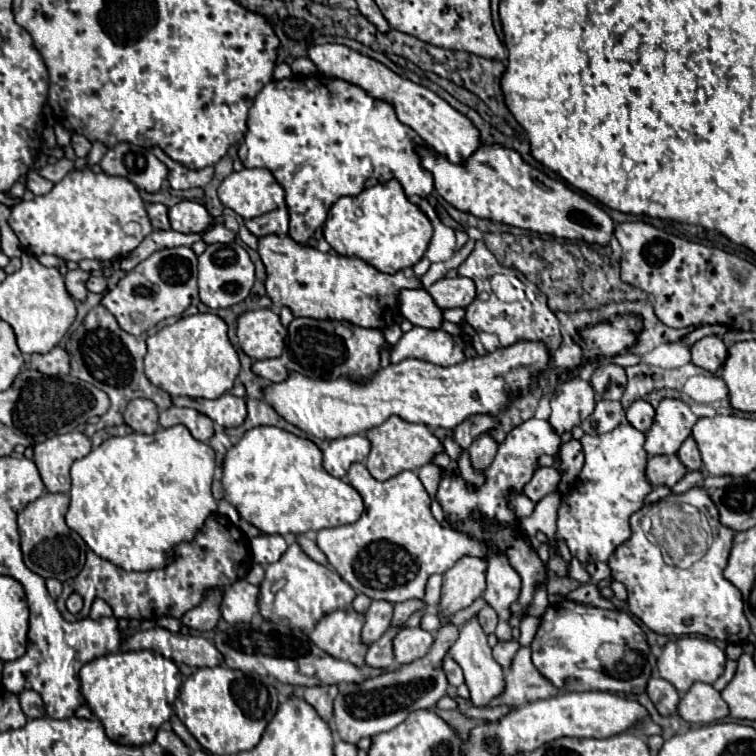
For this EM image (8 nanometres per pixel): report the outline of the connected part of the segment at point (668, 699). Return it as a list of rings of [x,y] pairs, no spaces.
[[[651,678],[647,684],[647,694],[651,702],[657,706],[657,712],[661,716],[673,716],[677,714],[679,706],[679,692],[673,688],[673,684],[665,682],[663,678]]]

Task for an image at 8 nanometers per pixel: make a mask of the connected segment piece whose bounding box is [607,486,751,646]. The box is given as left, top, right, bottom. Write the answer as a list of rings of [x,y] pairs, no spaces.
[[[695,486],[681,496],[673,496],[673,502],[687,502],[699,508],[701,512],[707,512],[709,524],[713,528],[713,544],[705,552],[705,556],[689,568],[675,568],[665,564],[659,546],[647,540],[639,524],[639,520],[645,516],[645,510],[639,510],[631,516],[631,530],[633,530],[631,538],[619,544],[607,562],[611,568],[611,576],[625,584],[631,614],[635,614],[653,632],[677,638],[701,636],[709,640],[721,640],[727,644],[745,646],[751,628],[743,614],[741,592],[729,580],[723,578],[723,570],[731,554],[731,542],[735,532],[721,526],[717,518],[717,508],[713,506],[709,494],[701,486]]]

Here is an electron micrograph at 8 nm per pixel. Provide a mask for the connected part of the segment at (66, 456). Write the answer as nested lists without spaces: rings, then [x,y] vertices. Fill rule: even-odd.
[[[69,432],[53,436],[35,446],[35,464],[43,478],[43,484],[49,492],[67,494],[71,488],[69,468],[77,458],[83,458],[91,452],[91,440],[83,432]]]

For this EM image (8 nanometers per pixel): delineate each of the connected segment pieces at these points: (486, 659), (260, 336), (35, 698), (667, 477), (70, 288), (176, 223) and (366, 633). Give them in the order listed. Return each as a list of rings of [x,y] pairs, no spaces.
[[[471,618],[469,622],[465,622],[459,628],[459,638],[455,640],[455,644],[449,648],[449,656],[461,666],[463,676],[465,676],[465,684],[469,686],[471,692],[471,702],[475,706],[487,706],[491,698],[495,698],[497,694],[501,694],[505,682],[503,682],[503,670],[501,666],[497,666],[497,662],[491,656],[491,648],[487,644],[487,636],[481,630],[481,624],[477,618]]]
[[[271,308],[249,310],[237,318],[239,346],[251,360],[281,356],[285,334],[287,330]]]
[[[25,690],[19,694],[19,702],[21,702],[21,710],[25,712],[27,718],[45,718],[47,710],[45,704],[41,700],[41,696],[35,690]]]
[[[675,454],[671,456],[653,456],[647,462],[647,480],[651,486],[673,486],[685,476],[685,466],[681,466]]]
[[[69,270],[67,276],[65,276],[67,292],[79,302],[83,302],[87,298],[87,294],[89,294],[87,288],[85,288],[87,278],[89,278],[89,272],[83,272],[83,270]]]
[[[181,200],[173,208],[169,208],[169,222],[175,232],[195,234],[195,232],[203,232],[213,222],[213,218],[209,216],[203,204]]]
[[[377,600],[371,602],[369,610],[365,612],[365,626],[361,632],[361,640],[365,646],[373,644],[387,632],[391,624],[391,616],[393,616],[393,604],[377,602]]]

